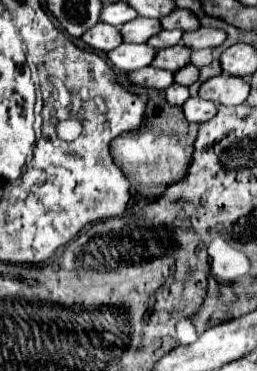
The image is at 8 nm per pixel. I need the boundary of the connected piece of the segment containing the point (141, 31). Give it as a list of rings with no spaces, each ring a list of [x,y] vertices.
[[[137,17],[125,25],[121,25],[121,35],[125,43],[147,43],[153,35],[161,31],[161,21],[153,21],[147,17]]]

